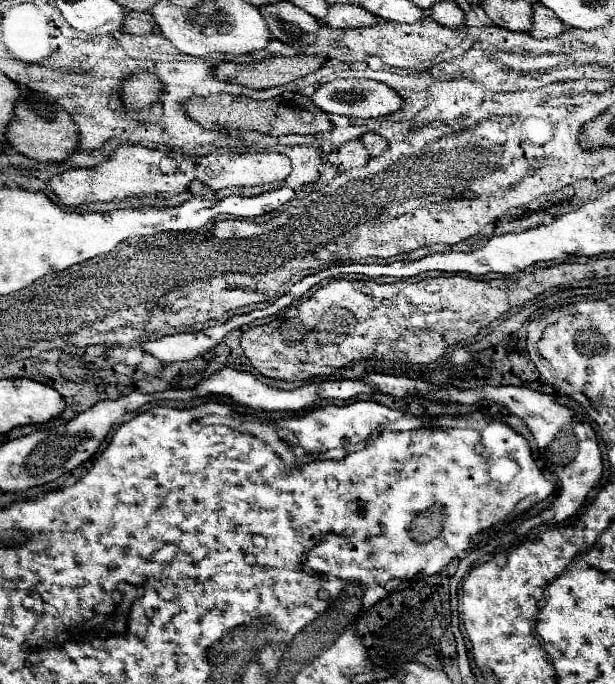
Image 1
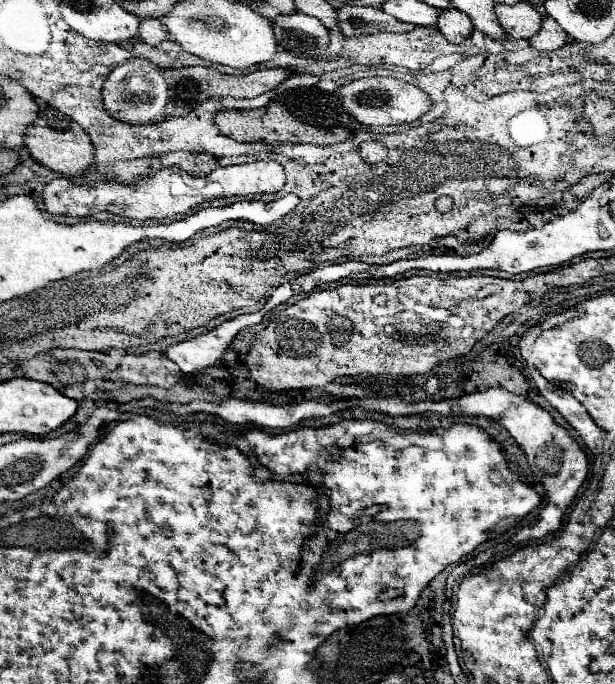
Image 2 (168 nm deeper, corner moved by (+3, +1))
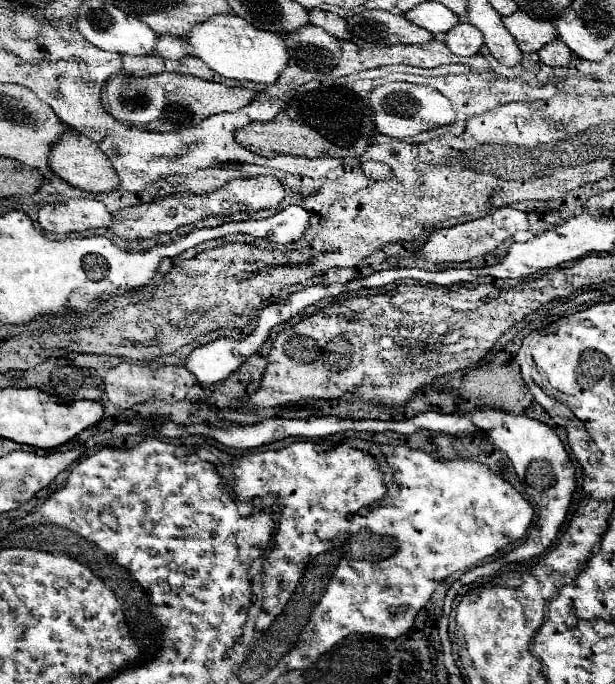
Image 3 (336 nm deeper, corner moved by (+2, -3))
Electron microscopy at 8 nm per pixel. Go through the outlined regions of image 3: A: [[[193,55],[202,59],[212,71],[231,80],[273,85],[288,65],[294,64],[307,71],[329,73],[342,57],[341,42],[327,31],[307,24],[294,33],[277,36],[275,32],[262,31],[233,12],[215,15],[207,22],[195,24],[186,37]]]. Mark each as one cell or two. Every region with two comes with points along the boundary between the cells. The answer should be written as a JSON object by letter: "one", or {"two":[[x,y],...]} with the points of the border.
{"A":{"two":[[282,36],[281,38],[286,46],[291,63]]}}

